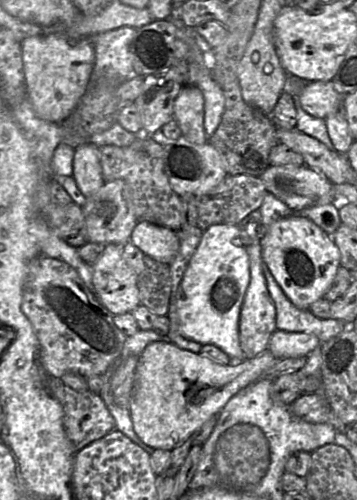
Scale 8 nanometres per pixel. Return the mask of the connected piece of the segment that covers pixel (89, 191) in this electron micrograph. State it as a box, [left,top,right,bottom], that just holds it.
[72,142,105,197]

